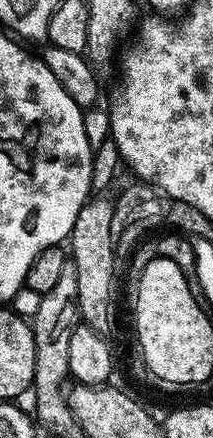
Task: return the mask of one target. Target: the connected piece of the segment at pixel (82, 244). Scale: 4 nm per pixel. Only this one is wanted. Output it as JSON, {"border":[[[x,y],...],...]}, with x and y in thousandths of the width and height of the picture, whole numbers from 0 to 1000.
{"border":[[[413,452],[376,477],[376,486],[357,486],[357,514],[338,514],[319,548],[319,591],[357,614],[366,717],[399,744],[474,760],[512,758],[516,717],[535,710],[535,600],[545,603],[545,584],[526,550],[531,484],[531,452]]]}

